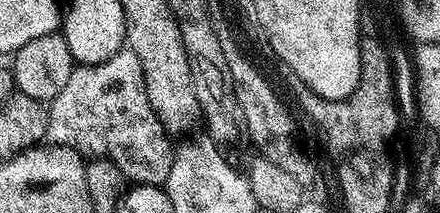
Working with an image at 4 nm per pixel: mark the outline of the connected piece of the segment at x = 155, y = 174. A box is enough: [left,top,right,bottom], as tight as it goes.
[47,48,172,186]

